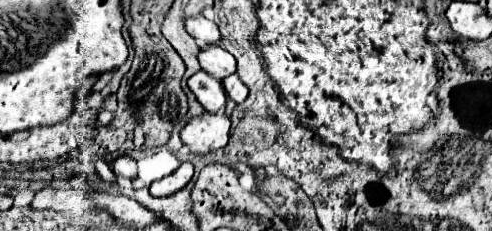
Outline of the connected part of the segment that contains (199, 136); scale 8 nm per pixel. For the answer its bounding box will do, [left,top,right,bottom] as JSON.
[181,113,231,155]

